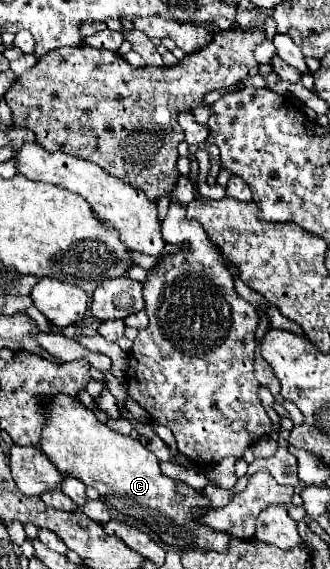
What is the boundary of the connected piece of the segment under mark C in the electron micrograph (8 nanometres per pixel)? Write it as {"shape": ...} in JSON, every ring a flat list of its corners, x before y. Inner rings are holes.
{"shape":[[58,395,48,401,46,415,48,421,42,431,40,449,50,457,58,471,96,487,100,499,110,509,144,523,170,547,228,553,232,541,230,533,212,531,212,527,200,523,200,517,210,509,210,499,204,491,162,475,158,457,138,439,114,433,108,425,100,423,88,407,68,395],[194,509,200,509,200,515,194,515]]}

